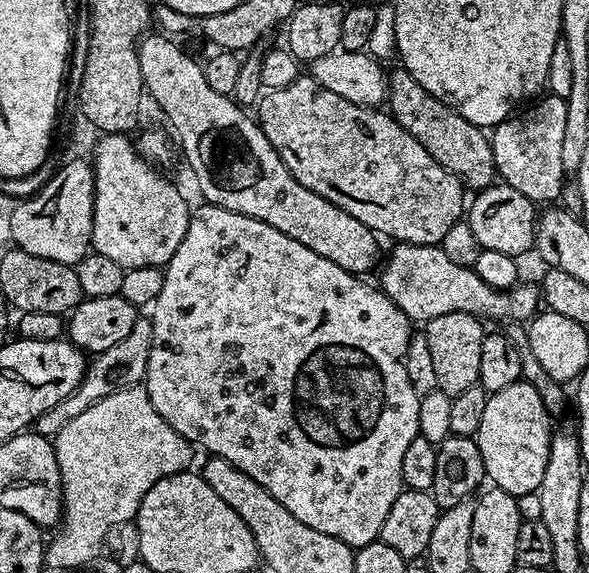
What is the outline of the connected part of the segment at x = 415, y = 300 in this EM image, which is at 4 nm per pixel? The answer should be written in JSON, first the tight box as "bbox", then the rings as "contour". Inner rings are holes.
{"bbox":[379,243,542,323],"contour":[[[403,243],[395,246],[396,250],[387,257],[383,262],[382,268],[379,270],[380,281],[379,288],[389,297],[391,301],[397,305],[402,312],[408,316],[409,322],[426,323],[430,319],[438,319],[438,315],[450,315],[451,313],[469,313],[481,319],[489,317],[492,321],[507,322],[523,322],[527,323],[536,316],[542,305],[542,289],[539,284],[524,285],[525,283],[517,283],[511,289],[495,289],[486,283],[482,283],[482,279],[478,279],[475,268],[453,263],[448,256],[445,255],[440,245],[405,245]]]}

